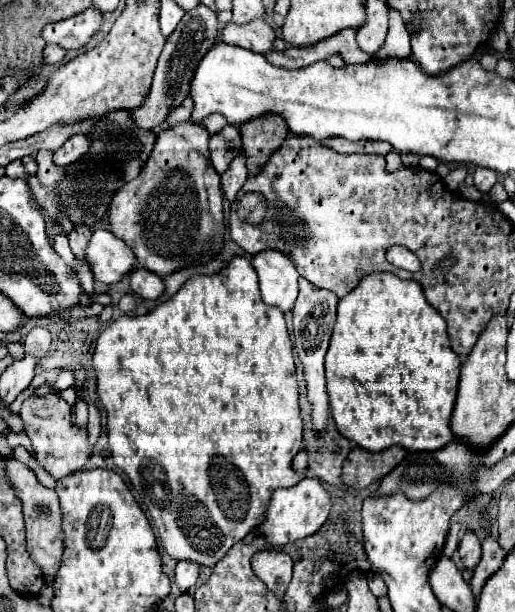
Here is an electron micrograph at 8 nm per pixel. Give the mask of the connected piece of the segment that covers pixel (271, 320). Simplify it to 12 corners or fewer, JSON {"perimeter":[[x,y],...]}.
{"perimeter":[[244,255],[92,355],[114,465],[216,565],[302,449]]}

